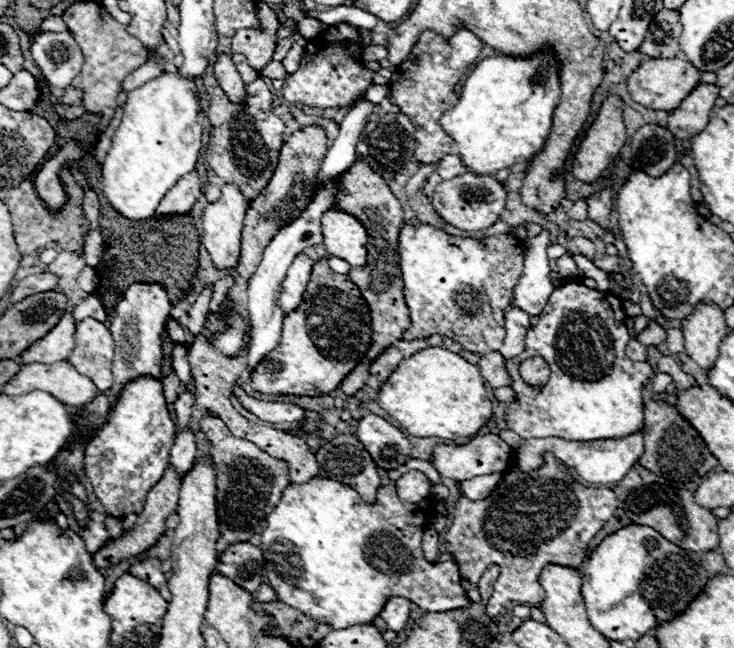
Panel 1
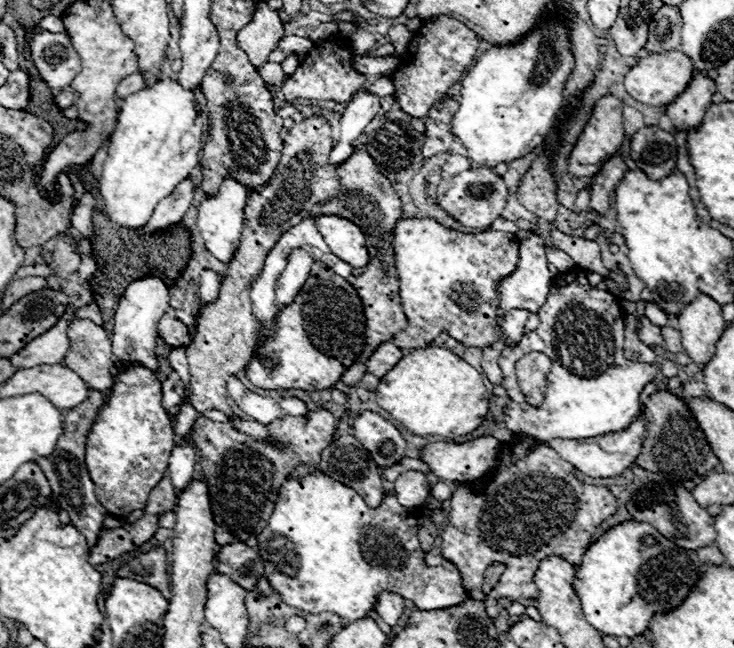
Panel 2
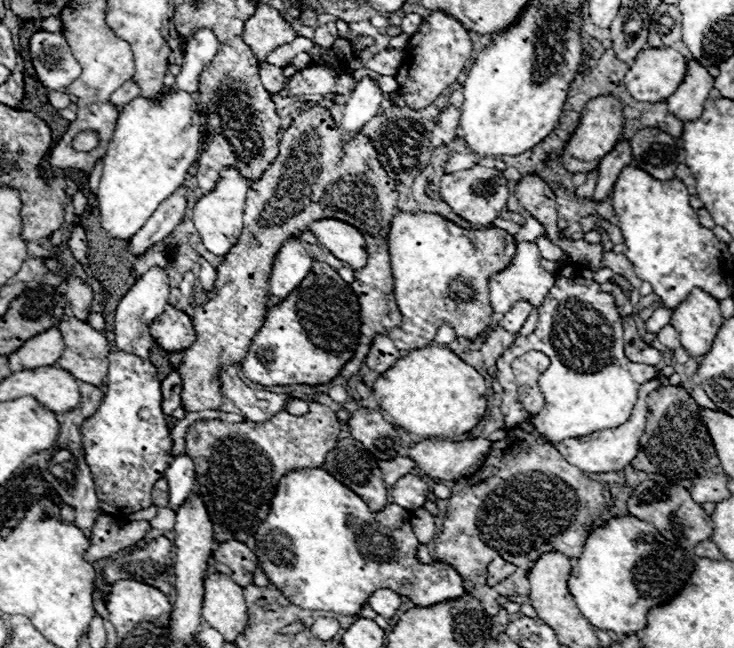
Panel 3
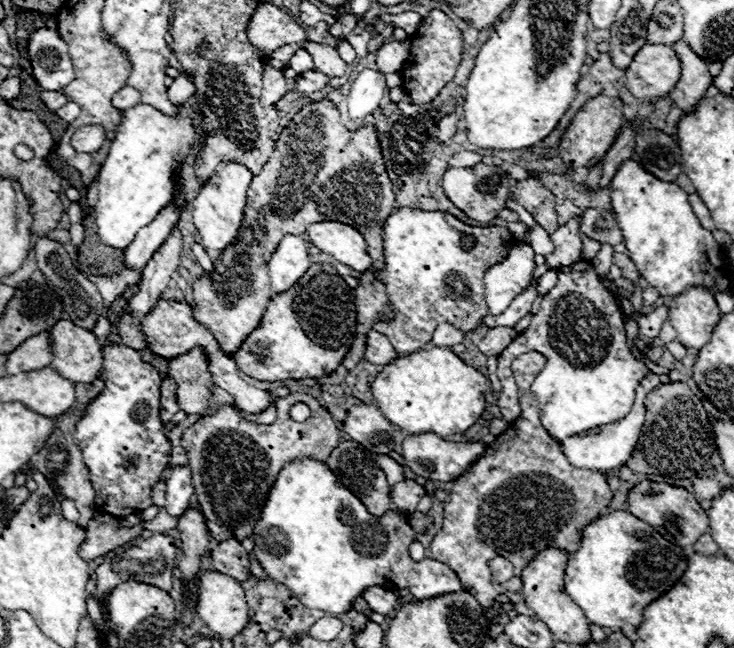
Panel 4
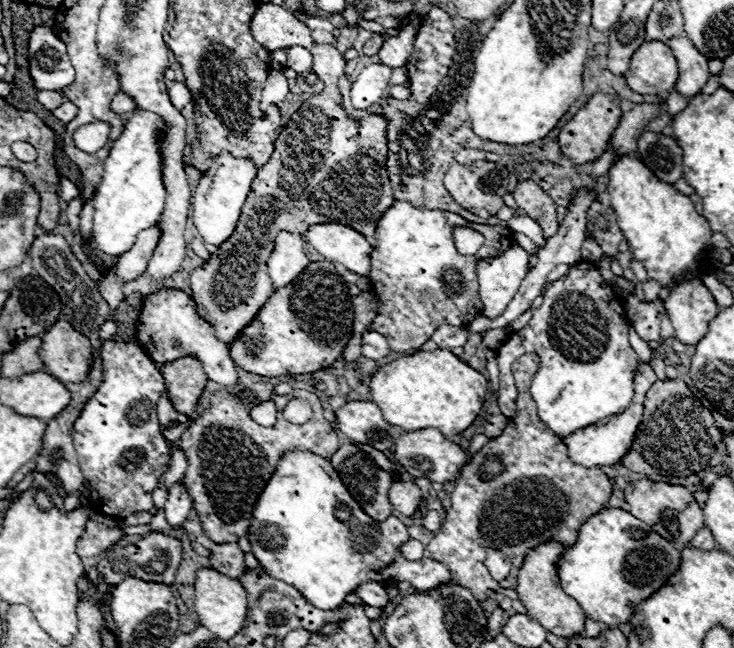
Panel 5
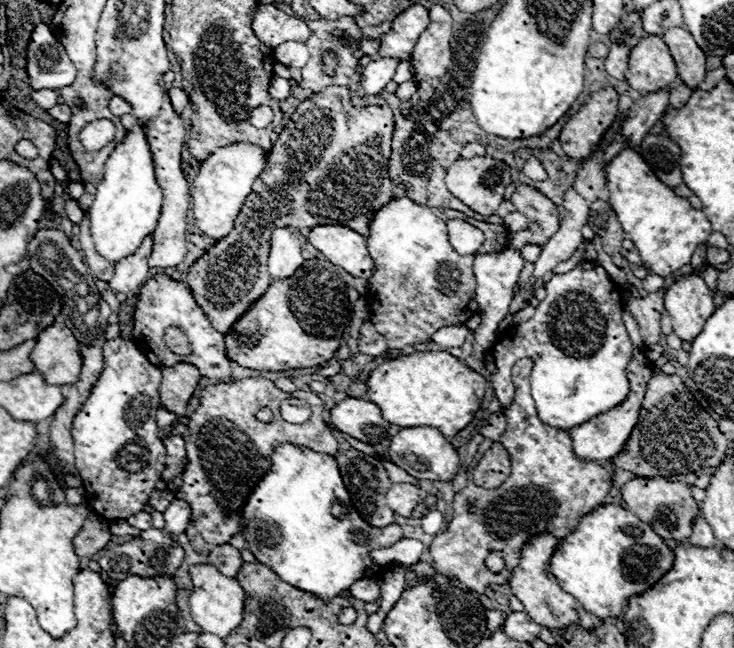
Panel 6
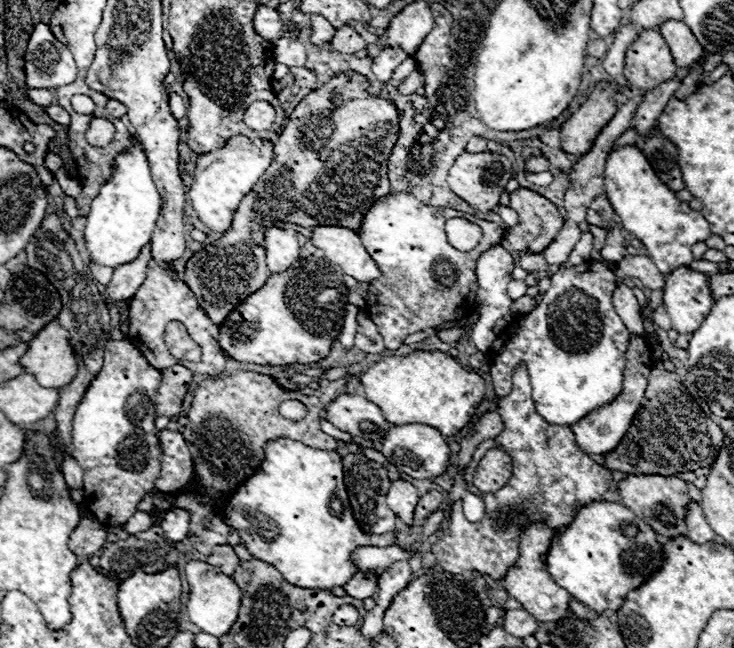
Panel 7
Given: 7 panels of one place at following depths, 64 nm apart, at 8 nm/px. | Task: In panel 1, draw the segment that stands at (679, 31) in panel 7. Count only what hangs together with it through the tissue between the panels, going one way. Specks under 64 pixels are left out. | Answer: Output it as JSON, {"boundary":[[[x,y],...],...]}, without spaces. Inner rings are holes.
{"boundary":[[[698,84],[680,108],[668,114],[668,130],[678,140],[692,140],[700,134],[710,118],[714,102],[718,98],[718,88],[714,84]]]}

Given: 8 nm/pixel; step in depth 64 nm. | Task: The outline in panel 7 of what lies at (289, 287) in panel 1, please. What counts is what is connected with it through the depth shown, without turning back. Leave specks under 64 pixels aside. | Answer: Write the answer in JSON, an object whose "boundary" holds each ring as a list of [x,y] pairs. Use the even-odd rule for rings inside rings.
{"boundary":[[[266,228],[266,264],[270,272],[286,272],[300,258],[300,244],[294,230]]]}

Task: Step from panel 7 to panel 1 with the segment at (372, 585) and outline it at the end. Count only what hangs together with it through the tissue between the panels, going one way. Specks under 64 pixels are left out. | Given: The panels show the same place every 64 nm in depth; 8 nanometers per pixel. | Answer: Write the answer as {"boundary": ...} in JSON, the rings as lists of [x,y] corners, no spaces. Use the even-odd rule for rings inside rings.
{"boundary":[[[390,598],[386,602],[386,608],[380,612],[384,622],[388,624],[390,630],[400,632],[408,626],[410,620],[410,602],[404,598]]]}

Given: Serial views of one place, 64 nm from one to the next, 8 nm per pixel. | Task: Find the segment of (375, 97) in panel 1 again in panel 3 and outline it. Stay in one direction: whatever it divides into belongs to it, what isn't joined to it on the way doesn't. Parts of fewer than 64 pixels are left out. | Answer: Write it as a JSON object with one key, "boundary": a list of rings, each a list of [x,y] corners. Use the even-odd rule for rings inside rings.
{"boundary":[[[376,76],[376,82],[380,84],[380,92],[384,92],[384,94],[392,94],[398,90],[394,76]]]}

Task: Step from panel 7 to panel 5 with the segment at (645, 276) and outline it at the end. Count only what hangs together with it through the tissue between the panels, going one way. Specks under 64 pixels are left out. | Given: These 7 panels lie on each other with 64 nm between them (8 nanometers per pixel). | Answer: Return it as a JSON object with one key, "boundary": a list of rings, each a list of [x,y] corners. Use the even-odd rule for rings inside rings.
{"boundary":[[[644,282],[642,284],[642,292],[644,292],[644,300],[646,302],[654,302],[660,296],[662,286],[658,282]]]}

